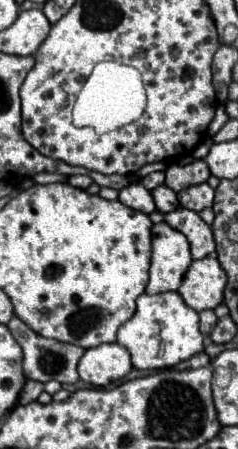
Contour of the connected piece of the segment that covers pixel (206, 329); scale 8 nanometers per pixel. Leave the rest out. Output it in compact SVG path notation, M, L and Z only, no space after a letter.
M202 310L200 312L200 330L204 332L204 334L210 334L212 332L212 328L214 328L214 324L216 324L216 314L214 314L214 310Z

